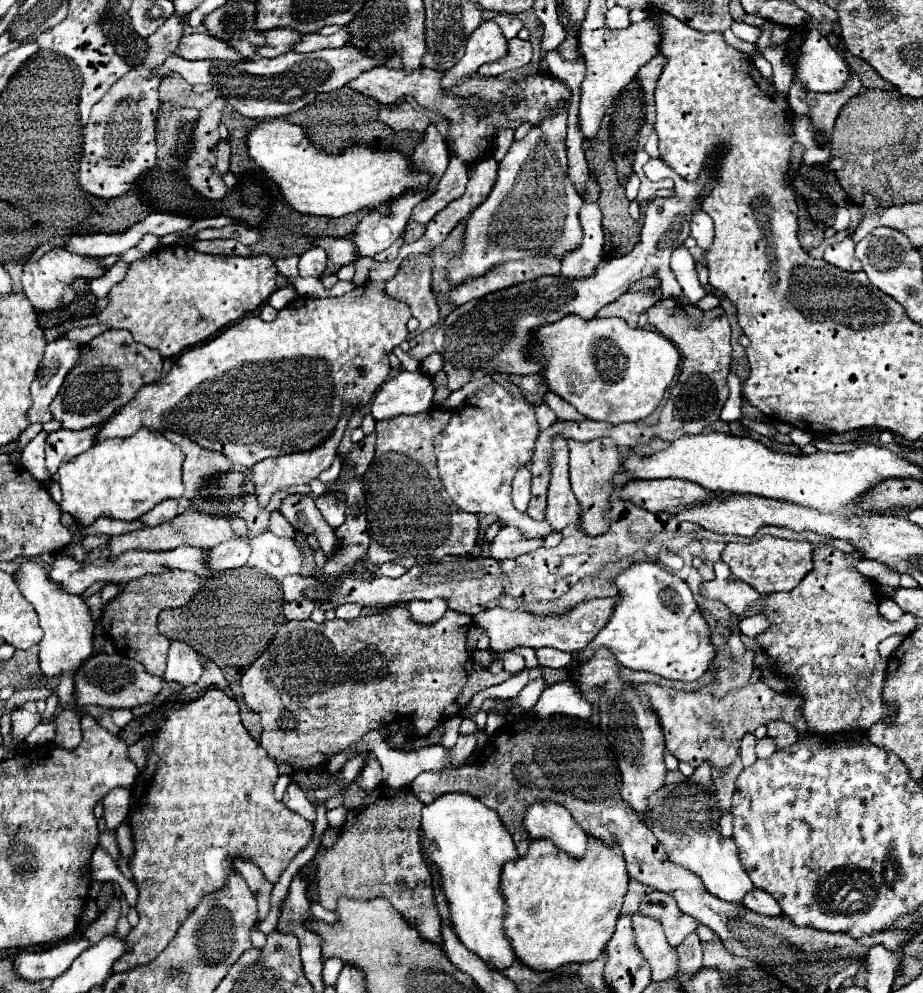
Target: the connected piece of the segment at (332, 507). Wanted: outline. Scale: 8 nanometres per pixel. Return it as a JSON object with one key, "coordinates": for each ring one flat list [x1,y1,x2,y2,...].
{"coordinates":[[325,492,315,498,315,504,331,528,337,528,345,522,347,502,341,492]]}

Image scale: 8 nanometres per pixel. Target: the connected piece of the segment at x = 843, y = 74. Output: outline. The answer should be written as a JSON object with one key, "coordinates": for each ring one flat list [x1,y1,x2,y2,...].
{"coordinates":[[811,30,801,46,801,58,797,64,797,78,793,80,789,96,787,96,789,106,797,115,808,115,809,108,805,103,807,90,811,90,811,92,839,92,847,86,849,80,851,80,851,70,845,62,845,58,827,42,827,38,819,30]]}

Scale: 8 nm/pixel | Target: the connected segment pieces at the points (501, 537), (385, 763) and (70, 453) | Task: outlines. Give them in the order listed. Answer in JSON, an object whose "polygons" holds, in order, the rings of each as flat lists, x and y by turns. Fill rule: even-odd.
{"polygons":[[[503,526,495,540,491,542,491,558,495,560,509,560,509,558,519,558,525,552,533,552,541,546,541,538,535,540,525,540,517,528]],[[367,732,361,740,357,740,357,752,361,752,363,748,369,748,379,764,383,766,383,782,389,784,391,788,403,788,403,786,409,786,413,782,413,778,419,774,419,772,441,772,443,770,455,770,459,766,463,766,467,762,467,758,473,754,477,742,475,742,475,736,459,736,459,742,453,746,453,748,445,748,445,746,425,746,425,748,419,748,419,750,395,750,387,744,383,732]],[[103,422,95,424,91,428,85,428,85,430,77,430,77,432,61,428,61,430,51,432,47,436,47,444,45,444,47,470,49,470,53,480,57,480,59,462,71,460,95,444,95,436,97,436,101,426,103,426]]]}

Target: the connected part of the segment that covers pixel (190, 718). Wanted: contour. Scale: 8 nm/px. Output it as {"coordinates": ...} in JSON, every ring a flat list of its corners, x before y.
{"coordinates":[[209,688,189,702,173,700,165,710,159,728,149,736,151,748,147,750,147,764,133,784,127,816,135,846,129,866,133,882,139,888,139,924,127,934,125,954,113,964,113,974,151,962,169,944,199,900,227,884,235,858,241,856,241,860,253,862,263,876,275,884,295,854,303,850,313,836,313,824,309,824,309,820,297,816,285,808,283,802,275,800,273,786,279,776,277,762,273,762,263,752,261,744,249,736,241,724,237,702,223,690]]}

